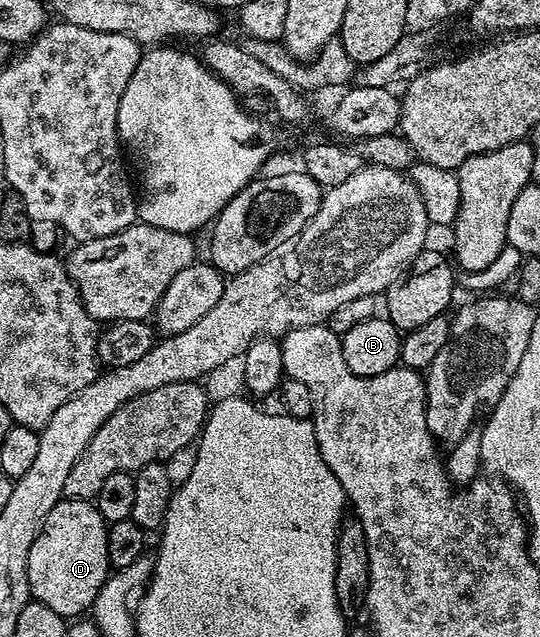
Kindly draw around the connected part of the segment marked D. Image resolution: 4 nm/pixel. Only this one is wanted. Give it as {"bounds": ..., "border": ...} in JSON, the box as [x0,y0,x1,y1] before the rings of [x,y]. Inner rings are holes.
{"bounds":[28,497,112,619],"border":[[[67,497],[56,503],[52,511],[44,519],[44,527],[40,527],[40,535],[36,535],[36,543],[32,543],[32,551],[28,551],[28,583],[33,600],[44,603],[44,607],[52,607],[52,611],[67,619],[77,618],[91,608],[107,577],[112,570],[108,559],[108,523],[100,515],[97,504],[93,500],[81,501],[79,497]]]}

